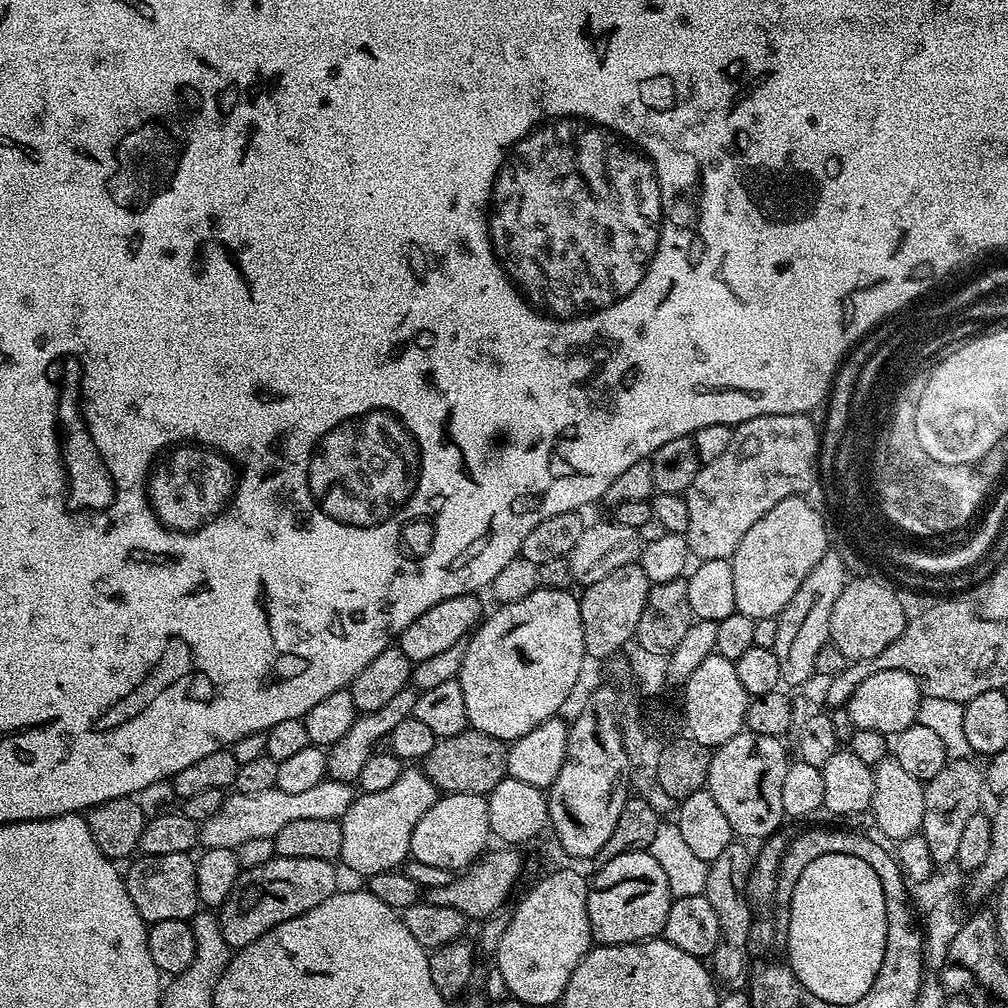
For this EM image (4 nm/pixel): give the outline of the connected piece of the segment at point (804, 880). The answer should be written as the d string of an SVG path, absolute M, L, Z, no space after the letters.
M824 854L822 857L814 858L806 870L796 873L796 885L793 890L793 898L789 904L789 928L786 935L788 942L788 957L786 963L792 968L797 982L806 990L824 1002L836 1003L841 1006L844 1003L852 1003L862 998L874 986L874 978L878 978L878 970L882 966L882 958L886 950L886 894L882 894L882 882L878 882L878 874L862 858L850 857L847 854Z

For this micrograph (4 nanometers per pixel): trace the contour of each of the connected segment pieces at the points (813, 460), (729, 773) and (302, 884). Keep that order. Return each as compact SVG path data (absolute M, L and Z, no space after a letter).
M770 414L750 418L746 422L735 425L732 429L730 446L714 462L701 464L696 472L694 482L690 482L687 492L683 493L686 511L690 514L688 523L688 551L697 561L727 560L738 550L738 542L742 542L746 530L762 518L778 502L797 494L807 493L812 479L816 476L816 464L820 455L821 433L818 424L812 421L811 415L798 414Z
M745 730L712 752L706 791L714 798L714 802L718 802L722 814L726 814L726 822L730 822L737 837L760 842L776 832L783 825L780 823L785 823L782 782L786 779L790 752L788 756L784 742L778 736Z
M275 855L262 866L241 871L234 890L218 909L222 938L226 938L228 947L242 949L262 938L262 934L274 926L290 918L298 918L298 914L306 914L306 910L314 910L314 906L326 902L326 898L338 891L336 867L333 861L322 858L286 858Z

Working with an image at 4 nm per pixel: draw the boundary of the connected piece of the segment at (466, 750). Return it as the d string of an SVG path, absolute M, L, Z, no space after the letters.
M469 726L462 734L437 739L434 750L430 750L430 754L426 754L422 762L422 771L441 793L478 794L487 797L494 786L498 786L498 782L508 776L508 744Z

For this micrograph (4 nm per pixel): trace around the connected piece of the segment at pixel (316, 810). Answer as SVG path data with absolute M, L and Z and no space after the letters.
M325 778L318 782L318 786L313 786L311 790L305 790L298 794L286 794L286 790L274 787L265 790L262 794L242 794L233 791L225 795L220 809L203 821L199 825L199 843L204 848L231 848L236 849L242 846L242 842L251 842L253 838L272 838L282 830L282 826L287 826L290 822L299 822L302 818L326 818L327 820L340 820L346 814L346 810L351 806L354 799L354 788L352 784L344 784L340 780L329 780Z

